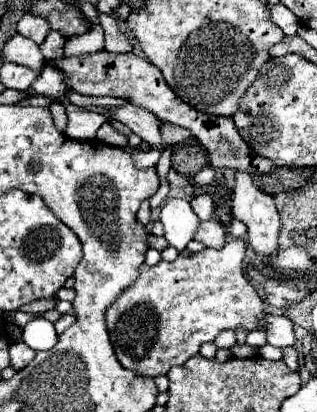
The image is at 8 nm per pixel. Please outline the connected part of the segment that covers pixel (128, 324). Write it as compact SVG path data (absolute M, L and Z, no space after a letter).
M231 240L219 250L205 248L189 256L179 254L173 262L161 260L155 266L141 264L135 284L107 312L109 336L123 368L143 378L157 378L173 366L185 364L203 342L211 342L223 330L237 330L239 326L247 334L265 330L267 326L261 324L263 300L241 266L245 248L243 240Z

